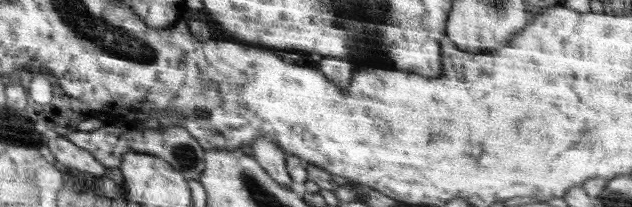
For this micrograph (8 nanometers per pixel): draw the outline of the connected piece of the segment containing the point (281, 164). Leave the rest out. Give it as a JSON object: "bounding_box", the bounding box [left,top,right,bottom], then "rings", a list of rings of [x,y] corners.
{"bounding_box":[253,139,292,188],"rings":[[[261,139],[257,141],[257,145],[253,145],[253,157],[277,183],[290,188],[292,178],[287,170],[287,156],[285,151],[281,151],[279,145],[267,139]]]}

